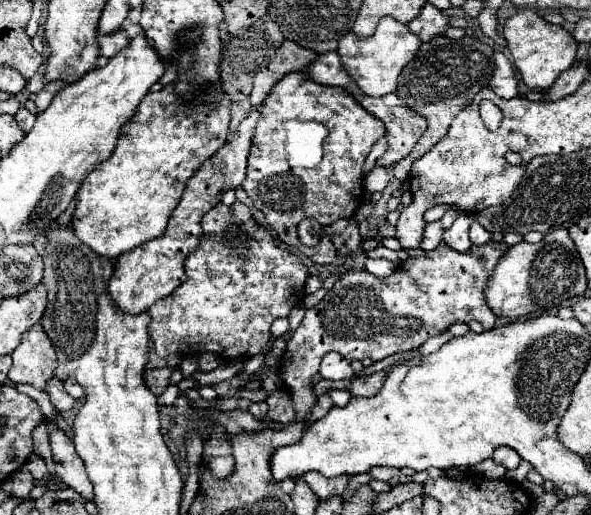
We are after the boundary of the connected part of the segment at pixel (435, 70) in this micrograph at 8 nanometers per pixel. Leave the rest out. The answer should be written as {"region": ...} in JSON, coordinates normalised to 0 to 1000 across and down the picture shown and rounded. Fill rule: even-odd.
{"region":[[[739,68],[729,80],[712,83],[706,107],[679,138],[675,165],[672,165],[668,181],[672,181],[672,188],[679,188],[685,196],[685,204],[692,212],[699,212],[699,219],[723,231],[723,254],[712,262],[712,270],[706,274],[699,293],[685,309],[679,309],[675,317],[668,317],[662,324],[662,336],[668,348],[675,348],[679,355],[692,348],[699,313],[716,305],[733,285],[733,278],[739,278],[756,258],[756,250],[760,250],[763,235],[773,227],[773,219],[783,216],[787,208],[794,208],[800,188],[817,169],[827,169],[834,134],[838,134],[834,95],[827,87],[821,87],[817,80],[810,80],[807,72],[787,68],[780,76],[763,76],[756,68]]]}

